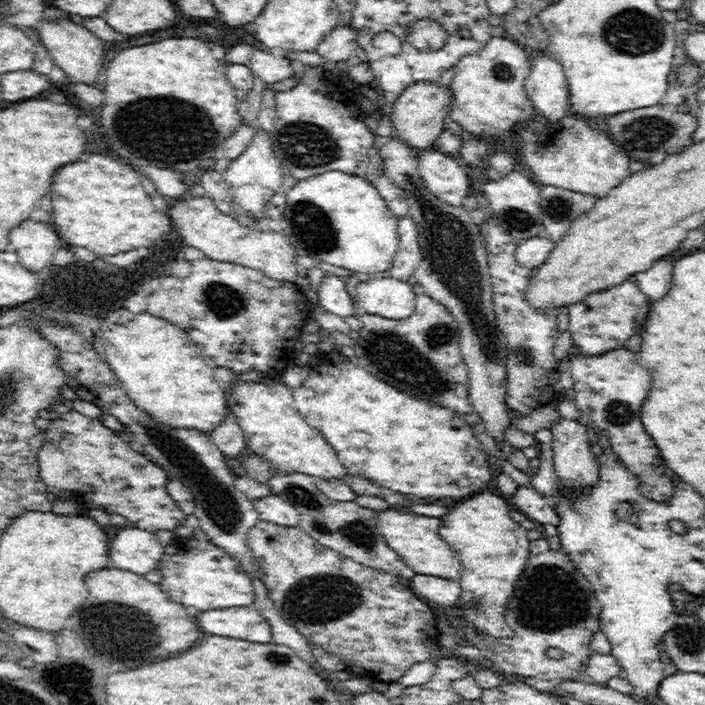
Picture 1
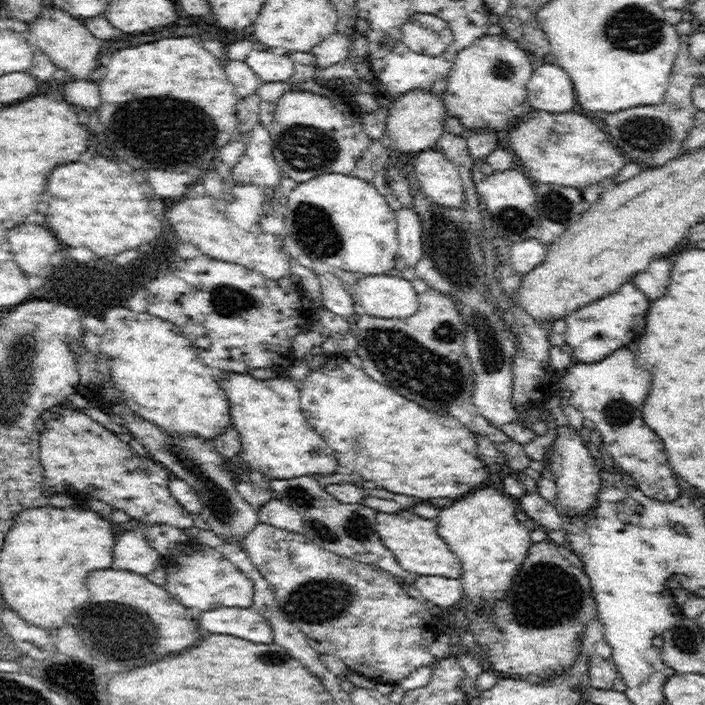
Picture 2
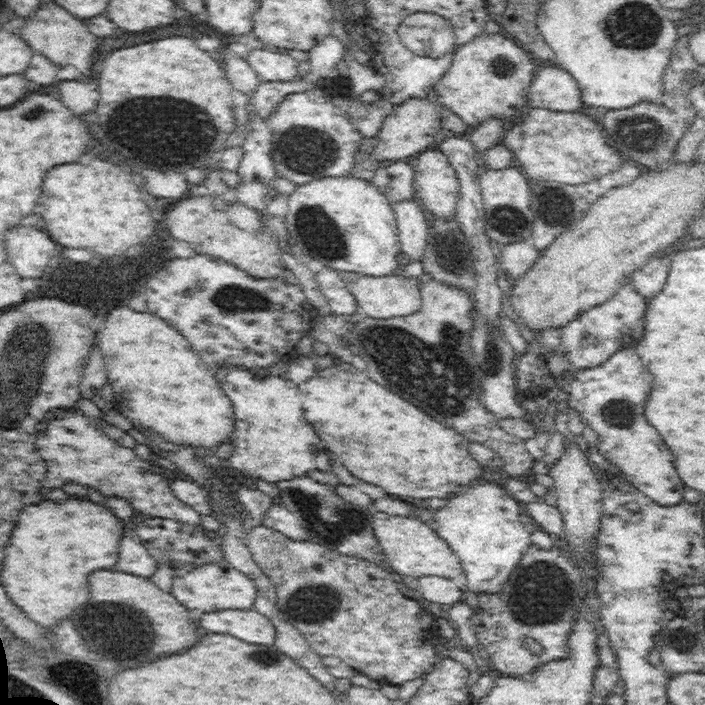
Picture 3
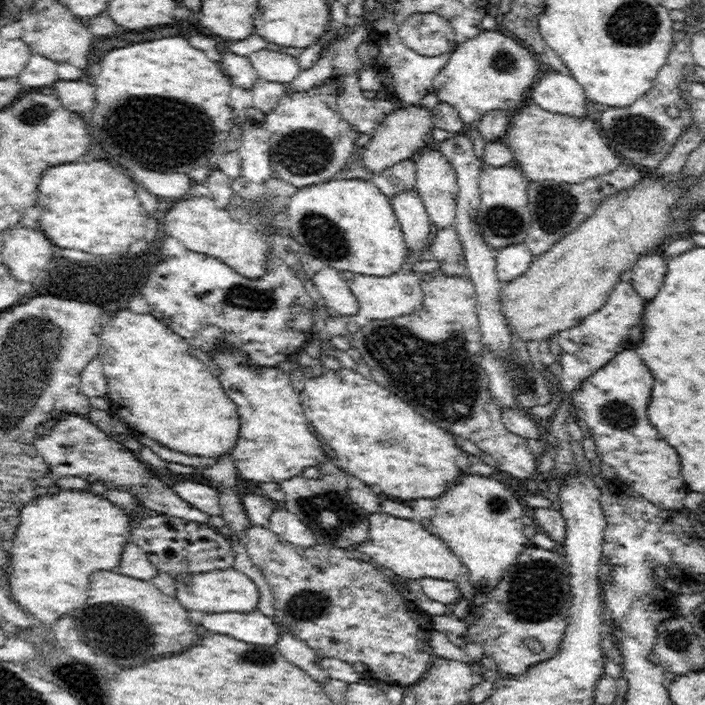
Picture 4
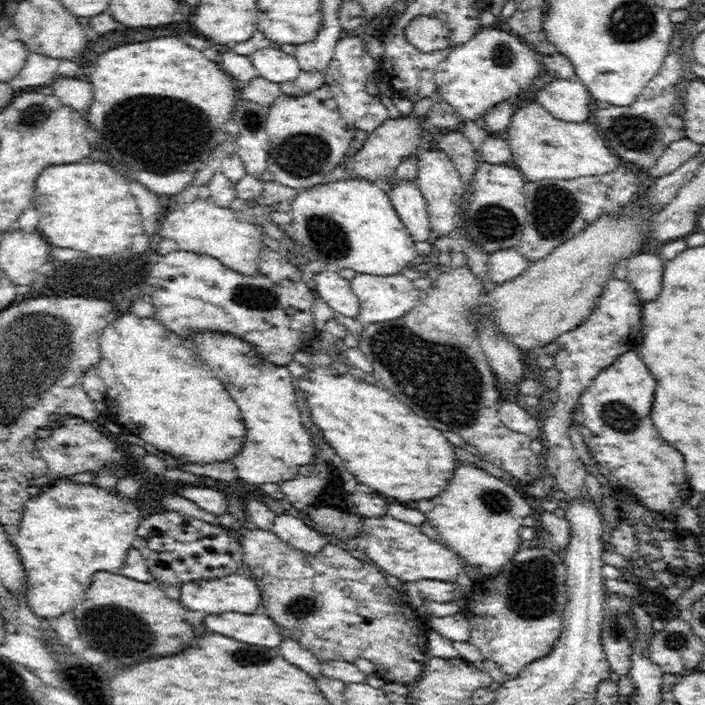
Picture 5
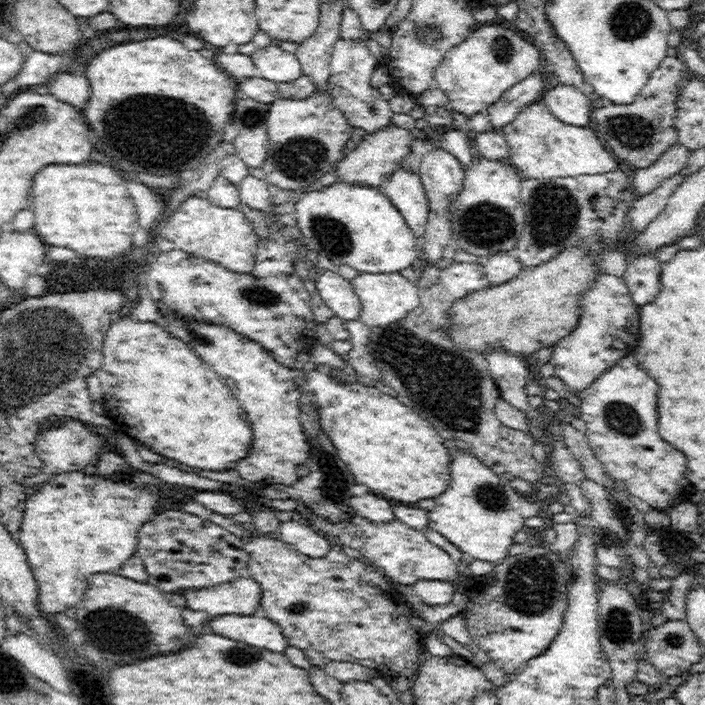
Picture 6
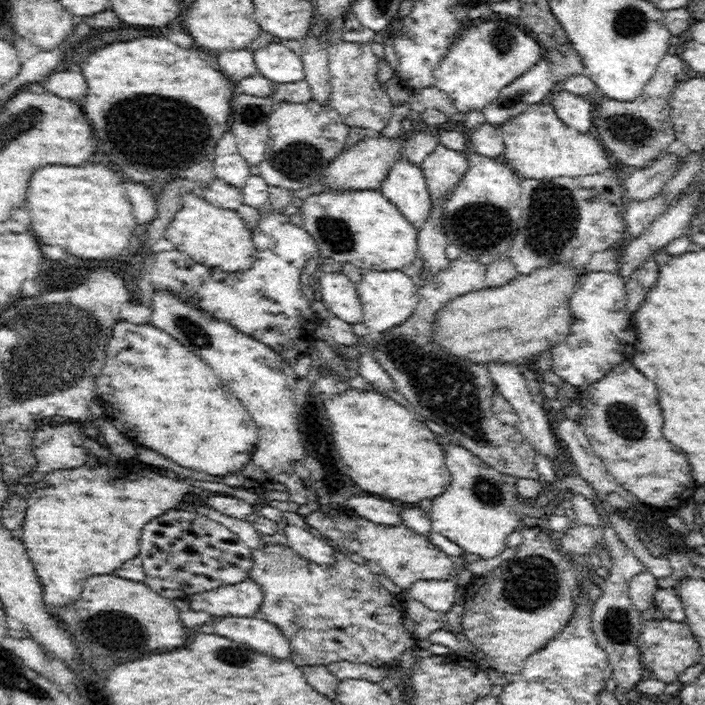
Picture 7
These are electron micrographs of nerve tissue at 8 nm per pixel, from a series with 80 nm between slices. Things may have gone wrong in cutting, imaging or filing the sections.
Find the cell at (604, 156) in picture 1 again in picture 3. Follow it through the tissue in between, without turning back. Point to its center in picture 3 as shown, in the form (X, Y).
(566, 148)

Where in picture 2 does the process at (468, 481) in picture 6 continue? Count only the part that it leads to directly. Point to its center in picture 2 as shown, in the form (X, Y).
(483, 530)

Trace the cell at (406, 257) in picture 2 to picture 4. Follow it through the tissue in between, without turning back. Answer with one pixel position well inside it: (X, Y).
(410, 209)

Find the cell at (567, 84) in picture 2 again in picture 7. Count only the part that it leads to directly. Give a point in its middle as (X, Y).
(577, 113)

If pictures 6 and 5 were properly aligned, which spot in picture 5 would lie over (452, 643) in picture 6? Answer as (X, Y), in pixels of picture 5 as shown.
(452, 643)

